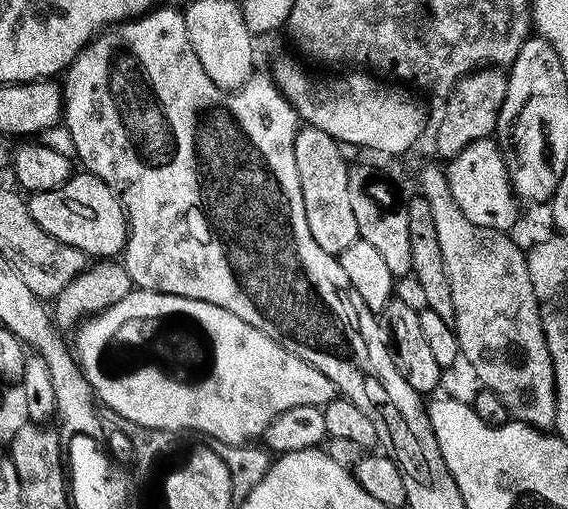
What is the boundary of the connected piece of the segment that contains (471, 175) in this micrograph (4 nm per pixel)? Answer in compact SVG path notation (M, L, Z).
M494 140L469 143L456 157L446 162L445 172L453 200L457 207L461 207L469 223L477 223L477 227L489 227L502 233L507 233L513 227L521 212L521 202L515 196L507 165L503 162L503 153Z

